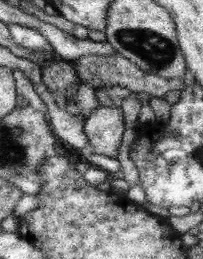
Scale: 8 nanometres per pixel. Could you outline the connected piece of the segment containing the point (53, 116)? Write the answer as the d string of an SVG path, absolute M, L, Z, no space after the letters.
M44 84L33 86L40 98L46 104L45 116L51 126L54 136L57 136L64 147L86 148L89 140L84 132L84 120L89 116L90 111L81 111L78 115L72 115L61 109L56 104L51 90Z

